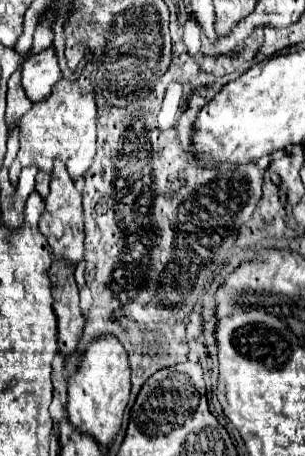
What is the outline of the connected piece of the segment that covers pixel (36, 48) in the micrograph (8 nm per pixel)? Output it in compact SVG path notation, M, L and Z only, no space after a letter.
M43 23L41 27L35 29L35 39L33 39L33 47L29 51L29 57L41 53L41 49L47 49L51 45L51 41L53 41L51 27L49 27L49 23Z

